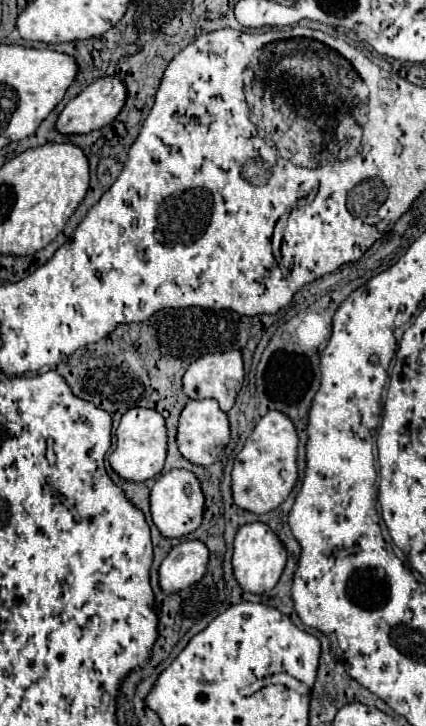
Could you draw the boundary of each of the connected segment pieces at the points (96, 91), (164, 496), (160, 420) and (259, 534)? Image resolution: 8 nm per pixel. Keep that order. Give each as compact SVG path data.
M119 76L99 78L65 106L65 110L57 120L57 130L61 130L63 134L87 134L99 130L117 118L117 114L125 104L125 98L127 98L127 88Z
M169 470L167 474L161 474L151 490L153 522L167 538L181 538L195 532L203 520L203 508L205 508L205 496L201 492L201 484L197 476L189 470Z
M131 408L123 414L117 428L117 446L109 456L111 468L125 480L145 482L155 478L165 464L167 456L167 424L165 418L151 408Z
M253 522L239 528L235 536L235 550L233 550L233 574L245 592L251 594L269 592L279 582L285 562L287 562L287 550L279 540L279 536L267 524Z

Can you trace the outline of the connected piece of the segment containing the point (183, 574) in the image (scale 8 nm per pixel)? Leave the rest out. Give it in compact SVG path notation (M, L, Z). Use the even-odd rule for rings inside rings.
M185 540L177 544L159 568L159 584L171 594L199 582L207 572L209 550L201 540Z

